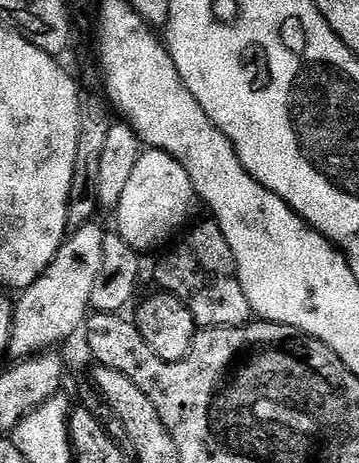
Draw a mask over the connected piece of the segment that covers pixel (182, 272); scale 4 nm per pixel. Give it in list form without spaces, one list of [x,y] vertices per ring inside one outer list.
[[[206,219],[202,225],[191,229],[154,267],[153,277],[157,280],[156,288],[178,297],[187,307],[187,311],[191,311],[200,328],[248,325],[251,320],[251,310],[247,303],[247,295],[243,295],[243,287],[237,278],[235,255],[231,255],[231,247],[227,247],[227,239],[223,239],[223,231],[212,219]]]

